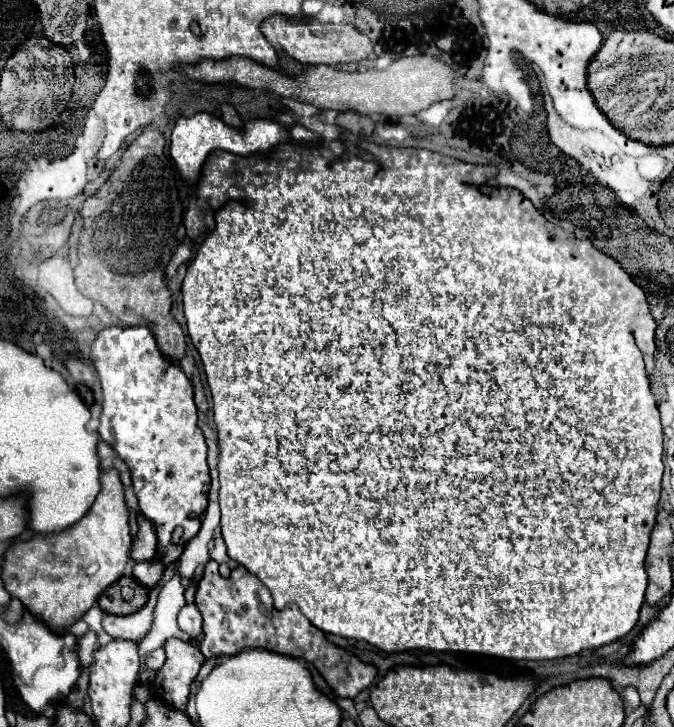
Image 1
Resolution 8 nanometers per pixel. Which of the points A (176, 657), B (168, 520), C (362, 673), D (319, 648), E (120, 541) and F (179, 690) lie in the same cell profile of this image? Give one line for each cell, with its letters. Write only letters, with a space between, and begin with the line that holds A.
A F
B
C D
E

